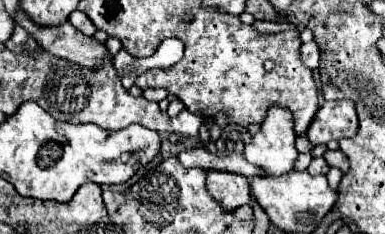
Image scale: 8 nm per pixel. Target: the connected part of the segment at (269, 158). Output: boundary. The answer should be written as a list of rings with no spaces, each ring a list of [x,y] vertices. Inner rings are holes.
[[[270,108],[258,134],[244,148],[244,158],[260,168],[268,176],[280,176],[294,170],[298,150],[294,146],[294,122],[286,108]]]

